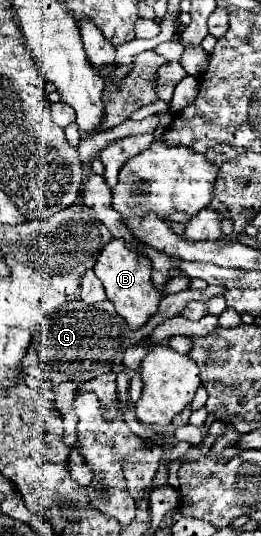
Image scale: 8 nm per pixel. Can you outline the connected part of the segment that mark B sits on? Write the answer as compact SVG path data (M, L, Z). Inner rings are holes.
M113 239L103 247L93 271L101 279L107 291L107 299L115 305L115 311L127 321L129 327L139 329L149 321L151 315L157 313L161 295L157 295L151 285L151 261L129 249L123 239Z

